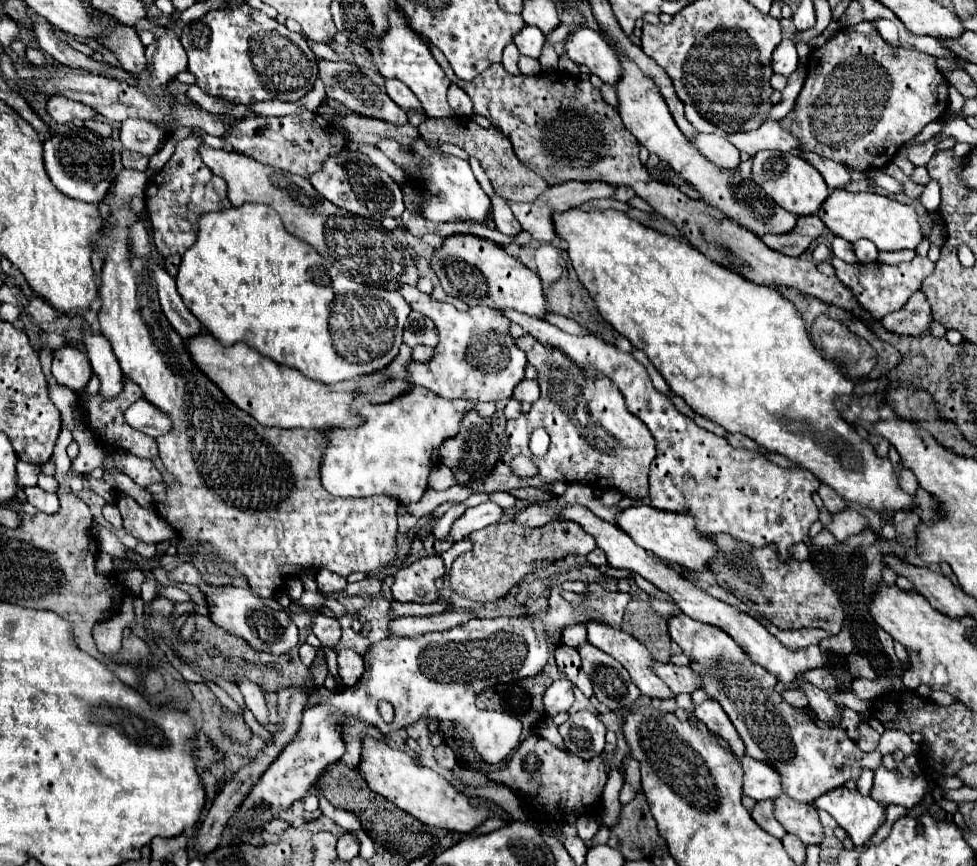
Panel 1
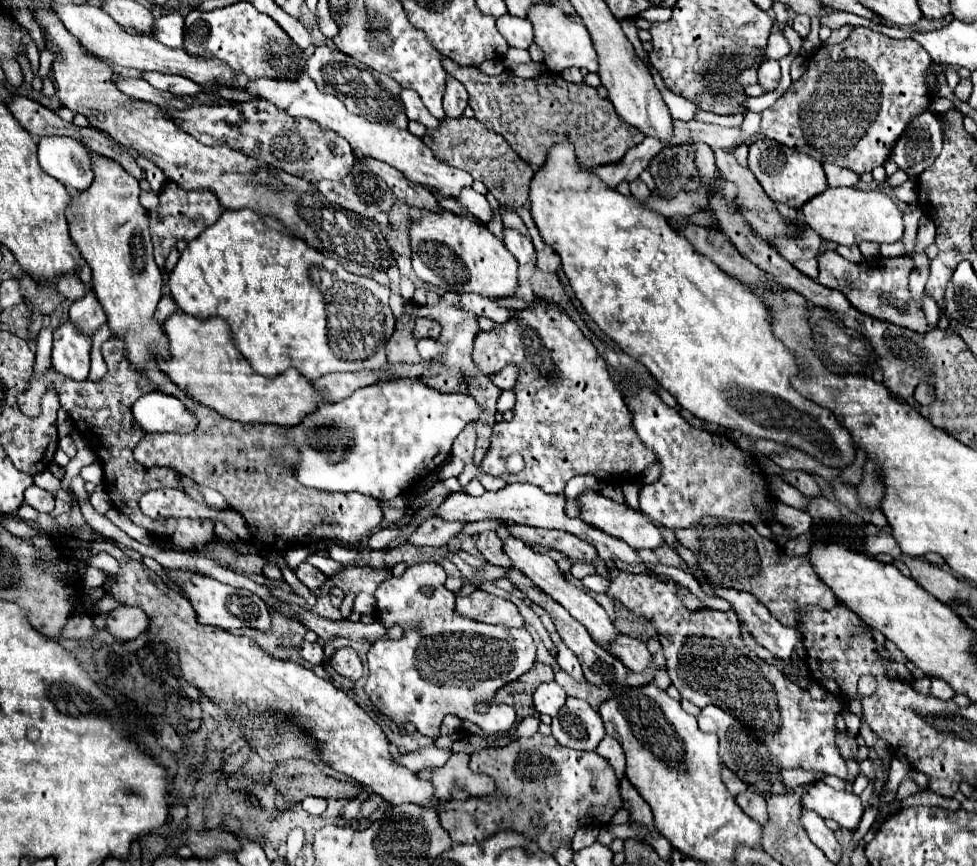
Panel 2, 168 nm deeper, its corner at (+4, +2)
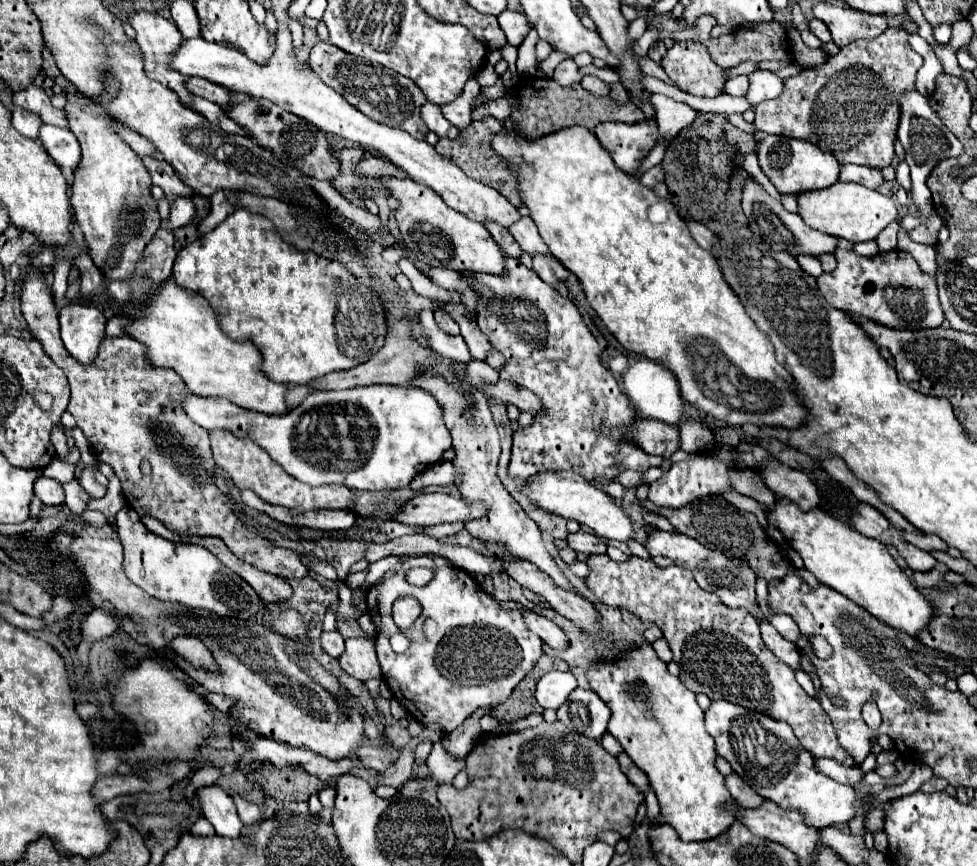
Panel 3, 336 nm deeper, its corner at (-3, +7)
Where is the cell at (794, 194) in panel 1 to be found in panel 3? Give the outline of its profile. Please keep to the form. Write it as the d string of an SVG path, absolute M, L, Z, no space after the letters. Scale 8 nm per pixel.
M766 136L758 142L758 160L764 174L780 190L780 194L798 194L806 190L828 188L838 182L840 164L830 152L822 152L814 144L786 136Z

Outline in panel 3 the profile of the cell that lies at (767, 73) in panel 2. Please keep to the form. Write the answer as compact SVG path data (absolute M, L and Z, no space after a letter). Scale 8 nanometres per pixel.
M756 70L752 74L748 74L748 80L750 80L750 88L746 92L746 100L756 106L764 100L772 100L772 98L778 98L782 94L782 80L770 72L770 70Z

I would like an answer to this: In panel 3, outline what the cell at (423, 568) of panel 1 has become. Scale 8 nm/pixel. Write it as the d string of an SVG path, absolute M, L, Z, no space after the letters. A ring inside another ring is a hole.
M432 556L406 558L394 576L384 580L380 586L368 588L366 612L372 618L372 622L376 624L376 652L378 652L378 660L382 666L382 674L392 690L392 696L422 726L426 726L430 730L438 730L442 734L448 734L448 732L456 730L476 708L480 708L480 706L496 708L498 704L502 704L506 698L509 698L512 690L516 688L516 684L538 662L538 658L542 654L542 640L540 640L540 636L532 634L528 630L528 626L524 624L522 612L520 612L522 604L512 602L512 600L510 602L496 602L490 594L486 594L480 588L480 584L474 580L472 574L468 574L460 568L442 566L442 568L436 568L434 578L424 588L416 588L416 586L408 584L404 578L406 570L410 570L412 566L434 568L434 560L432 560ZM406 594L414 596L422 604L422 614L420 614L418 622L406 630L406 636L414 638L410 650L406 650L404 654L396 654L390 646L390 636L398 632L398 626L392 622L392 602L400 596L406 596ZM428 618L432 622L436 622L436 634L430 640L424 636L424 632L420 632L420 624L424 624L424 620L428 620Z

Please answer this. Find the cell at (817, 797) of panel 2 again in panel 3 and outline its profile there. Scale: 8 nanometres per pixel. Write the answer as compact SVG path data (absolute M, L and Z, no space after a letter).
M718 700L706 710L706 730L716 740L716 752L726 758L732 770L764 800L772 800L780 804L780 808L804 812L804 820L818 830L832 824L844 824L856 816L858 796L854 788L824 776L816 768L816 758L802 748L784 720L772 720L770 716Z

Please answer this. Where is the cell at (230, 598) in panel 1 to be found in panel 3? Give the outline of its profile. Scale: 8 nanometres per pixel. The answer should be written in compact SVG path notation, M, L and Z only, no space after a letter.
M124 506L116 514L116 532L124 546L126 576L158 600L178 602L190 608L204 608L216 612L218 616L242 620L254 618L256 612L264 606L250 584L236 576L228 566L220 564L220 560L216 560L212 552L194 544L174 544L164 540L162 536L144 530L134 508Z

